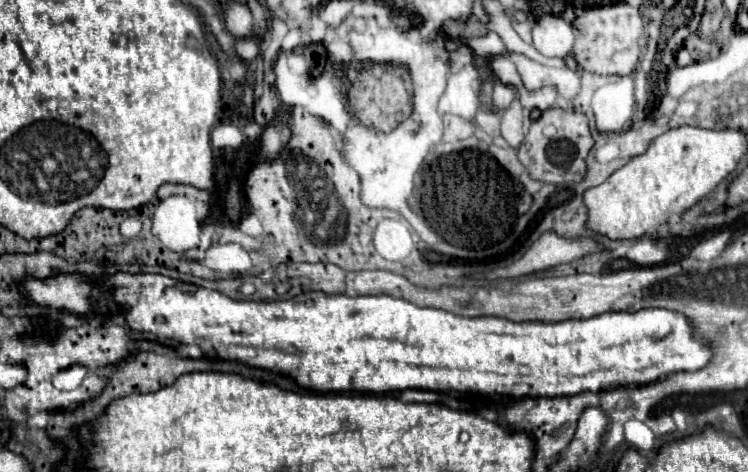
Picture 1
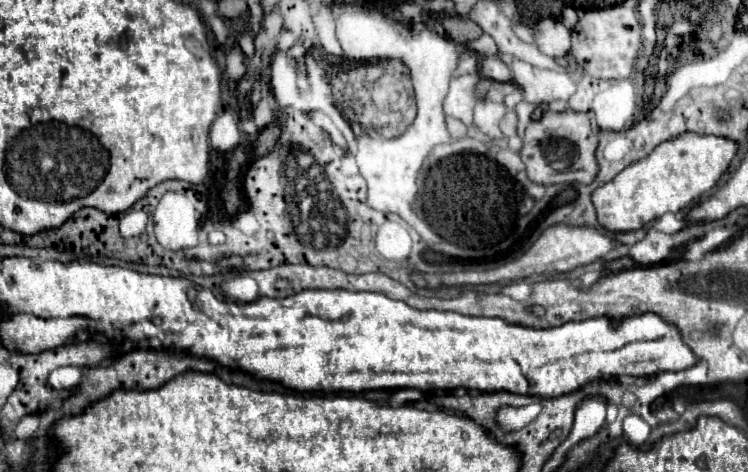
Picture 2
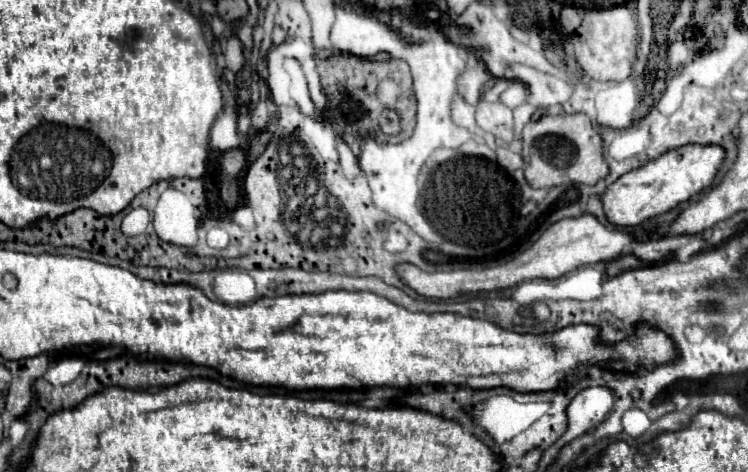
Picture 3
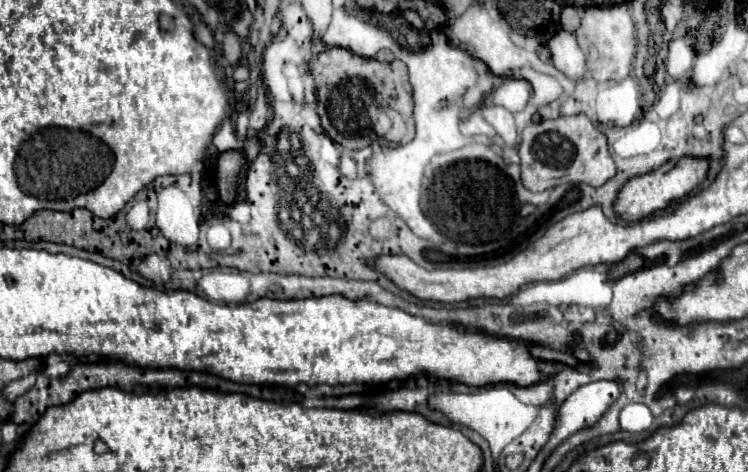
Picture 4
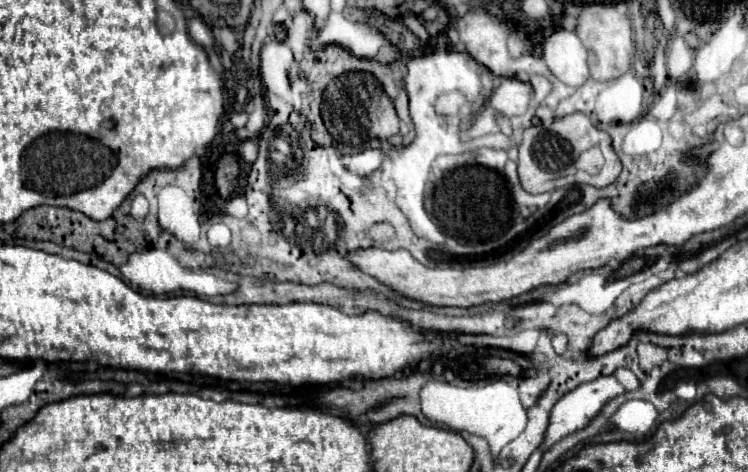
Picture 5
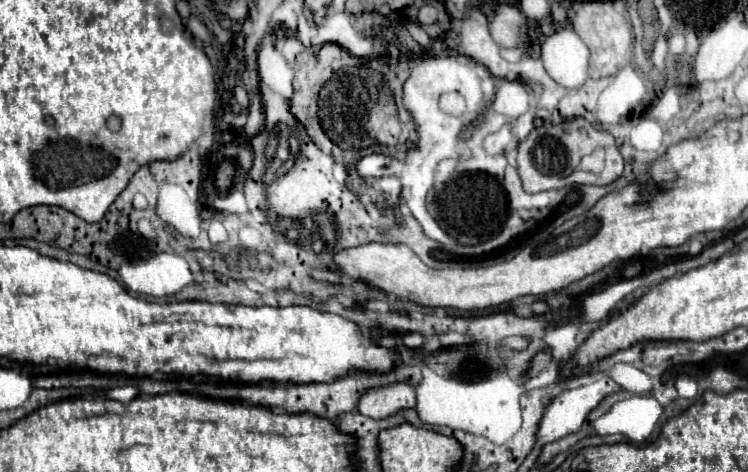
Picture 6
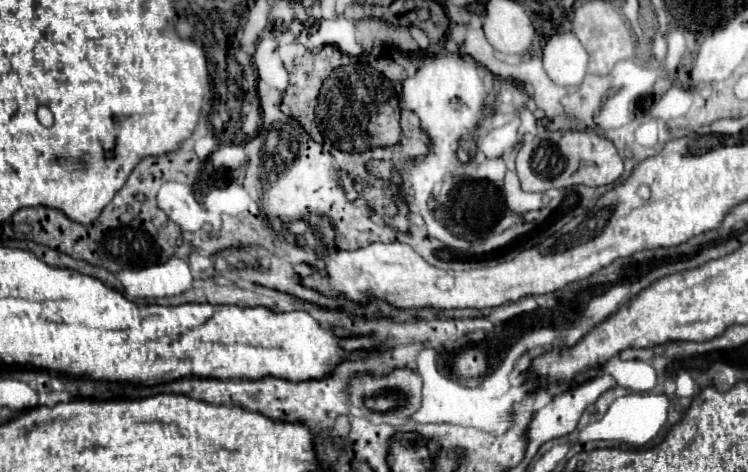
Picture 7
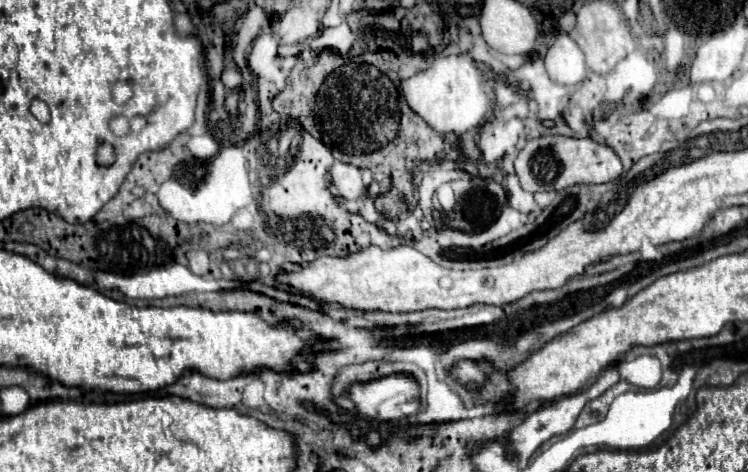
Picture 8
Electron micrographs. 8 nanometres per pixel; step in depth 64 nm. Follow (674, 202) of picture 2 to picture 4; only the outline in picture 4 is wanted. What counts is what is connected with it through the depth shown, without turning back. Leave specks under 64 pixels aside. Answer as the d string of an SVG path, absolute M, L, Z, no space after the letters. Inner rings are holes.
M682 158L678 162L668 162L660 166L656 172L630 178L626 186L620 190L620 198L616 200L614 208L616 212L620 212L624 220L640 220L652 212L664 210L672 200L690 194L702 182L702 178L706 176L706 170L708 170L708 160Z

